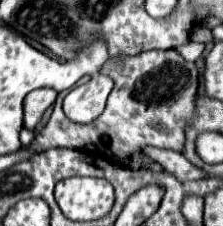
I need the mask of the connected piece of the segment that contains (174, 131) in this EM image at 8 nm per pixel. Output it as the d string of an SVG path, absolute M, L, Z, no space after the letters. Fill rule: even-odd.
M148 50L148 52L140 52L136 56L108 58L108 62L102 66L100 74L110 76L114 80L114 88L112 88L112 92L108 96L108 104L106 104L104 112L94 122L76 124L76 122L72 122L70 118L64 116L62 98L68 94L64 90L56 98L54 112L52 112L48 124L36 134L36 138L28 146L22 146L22 150L30 150L30 152L44 152L44 150L50 150L50 148L74 148L74 150L80 150L86 144L96 144L100 140L100 136L106 134L110 138L112 154L116 154L120 158L130 158L132 152L140 152L142 146L148 146L148 144L158 146L158 148L168 148L168 150L182 152L184 126L194 114L194 98L196 98L196 88L198 88L198 68L196 68L196 64L186 62L176 50Z

